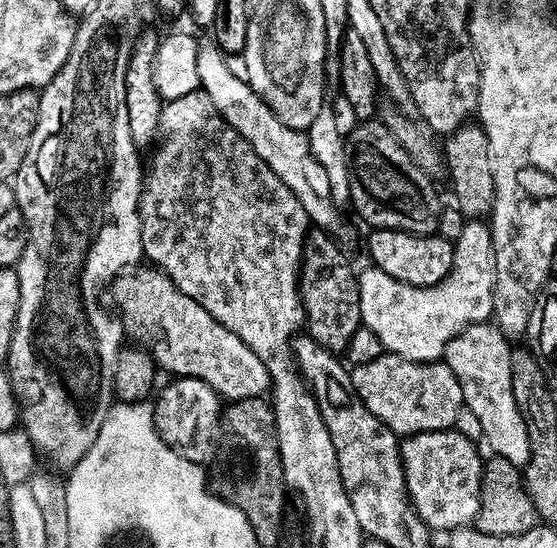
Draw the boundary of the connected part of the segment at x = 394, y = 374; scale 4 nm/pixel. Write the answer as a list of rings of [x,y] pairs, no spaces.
[[[384,352],[381,357],[369,363],[363,363],[352,370],[355,391],[359,399],[391,431],[398,435],[412,435],[414,433],[438,433],[440,429],[451,429],[457,424],[457,416],[463,408],[465,400],[463,391],[459,387],[459,379],[441,361],[412,361],[403,359],[394,353]]]

